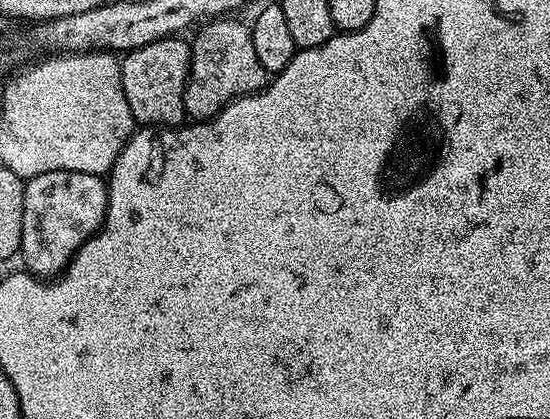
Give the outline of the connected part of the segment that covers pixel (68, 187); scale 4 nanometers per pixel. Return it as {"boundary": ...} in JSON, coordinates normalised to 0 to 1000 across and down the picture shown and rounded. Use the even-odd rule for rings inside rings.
{"boundary":[[[93,406],[45,432],[42,463],[42,578],[35,604],[44,637],[69,663],[96,663],[118,647],[138,601],[176,561],[191,525],[198,442],[173,415],[144,415],[129,406]]]}

